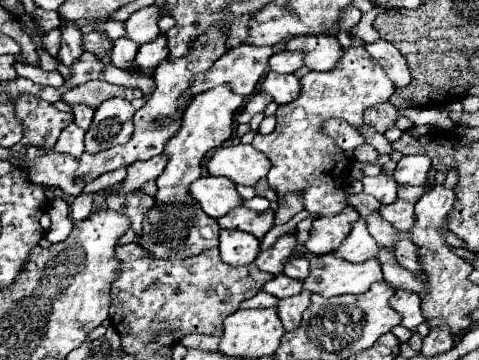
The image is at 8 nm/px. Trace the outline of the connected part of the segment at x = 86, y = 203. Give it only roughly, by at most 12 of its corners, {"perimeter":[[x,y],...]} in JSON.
{"perimeter":[[122,183],[95,193],[77,196],[70,206],[72,220],[78,222],[93,212],[94,198],[118,190]]}

